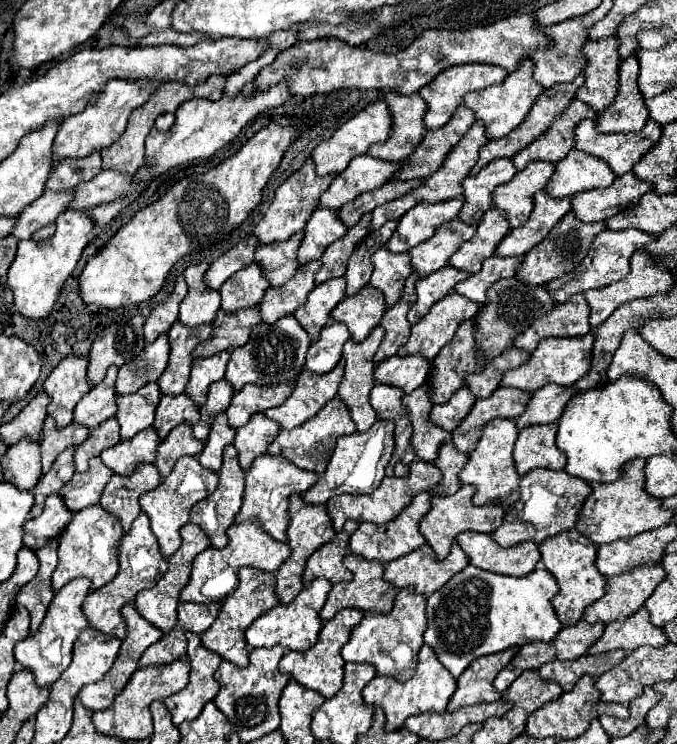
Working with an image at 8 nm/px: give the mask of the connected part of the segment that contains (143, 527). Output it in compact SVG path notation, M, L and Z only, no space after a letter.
M141 513L133 521L129 533L125 533L121 543L119 543L119 573L115 575L113 581L103 585L101 589L95 589L83 603L83 613L87 615L89 625L95 627L97 631L109 635L109 637L125 639L127 625L125 625L125 619L121 615L121 607L125 603L133 601L139 591L155 587L157 581L165 575L165 571L167 571L167 561L159 551L159 543L151 531L149 517L145 513Z

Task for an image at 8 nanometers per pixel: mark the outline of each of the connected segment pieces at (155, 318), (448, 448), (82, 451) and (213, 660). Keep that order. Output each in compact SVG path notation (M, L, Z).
M179 275L177 281L175 281L175 289L169 295L169 299L165 303L161 303L159 307L155 307L151 311L151 315L147 317L147 321L145 321L145 341L151 343L161 333L167 333L171 329L171 325L179 317L179 303L183 301L185 295L187 295L187 283L185 283L185 277Z
M447 441L447 443L441 447L435 465L441 469L443 481L433 489L433 495L453 495L453 493L461 487L459 473L461 473L461 469L465 467L467 459L469 459L469 457L467 457L465 453L457 451L451 441Z
M115 417L103 421L99 427L95 427L89 435L89 439L85 443L81 443L75 451L75 471L81 473L85 471L87 463L91 457L97 457L103 449L107 447L113 447L121 441L121 435L119 435L119 423Z
M187 633L187 641L187 657L191 663L189 683L185 689L165 699L165 705L171 711L175 725L181 725L183 721L193 721L203 711L205 703L213 701L219 693L213 673L223 659L217 653L205 649L199 635L195 633Z

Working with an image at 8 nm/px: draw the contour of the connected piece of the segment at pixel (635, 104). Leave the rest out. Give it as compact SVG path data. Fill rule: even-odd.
M635 55L625 59L619 69L619 95L615 103L599 113L597 127L601 133L639 133L647 119L649 111L645 107L643 95L637 85L637 75L639 75L639 61Z

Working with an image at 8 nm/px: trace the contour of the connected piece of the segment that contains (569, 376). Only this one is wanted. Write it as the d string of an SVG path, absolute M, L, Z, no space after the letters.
M587 333L583 337L571 337L571 339L561 339L561 337L549 337L539 343L539 347L531 353L531 359L505 373L501 385L517 385L517 389L523 391L537 391L547 383L557 383L557 385L573 385L579 381L583 375L587 375L591 367L591 357L593 357L593 333Z

